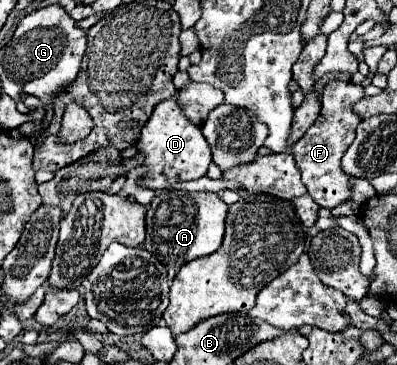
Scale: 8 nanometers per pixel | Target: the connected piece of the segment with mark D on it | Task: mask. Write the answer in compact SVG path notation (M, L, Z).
M170 97L156 105L152 117L142 127L142 135L138 141L138 151L146 153L144 165L148 171L144 173L140 185L148 189L168 189L176 181L200 179L206 175L208 165L212 161L210 145L202 135L202 127L194 125L186 115L178 97Z

